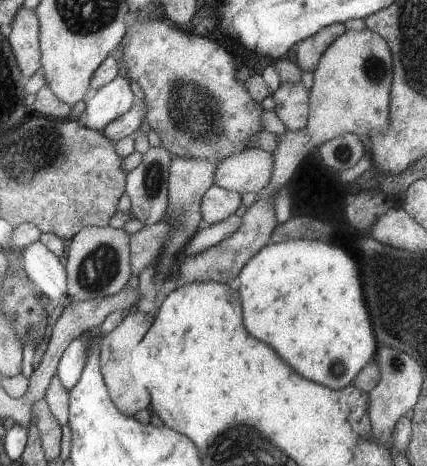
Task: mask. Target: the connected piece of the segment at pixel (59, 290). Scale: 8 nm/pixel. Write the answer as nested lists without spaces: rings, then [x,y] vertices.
[[[35,241],[23,247],[21,262],[37,291],[50,298],[57,312],[72,301],[67,290],[65,265],[45,244]]]

